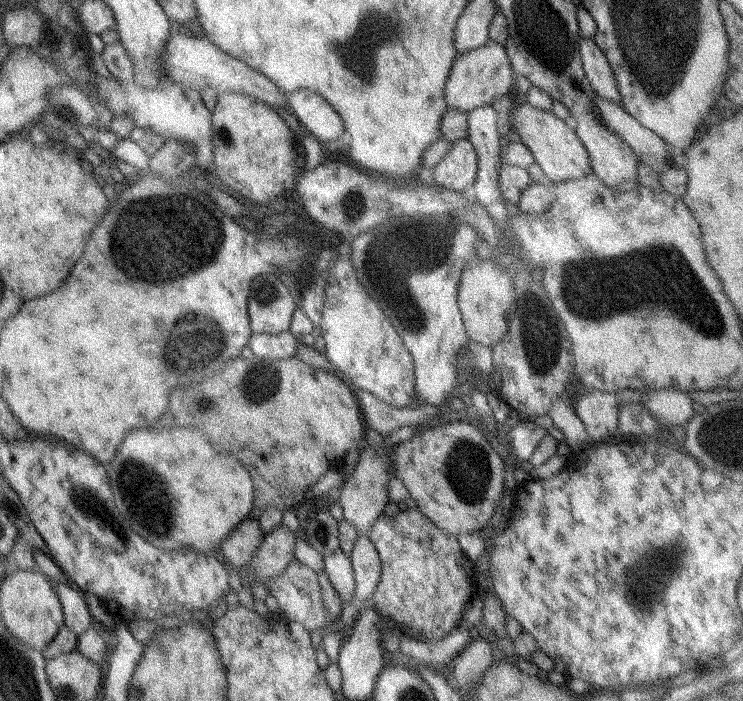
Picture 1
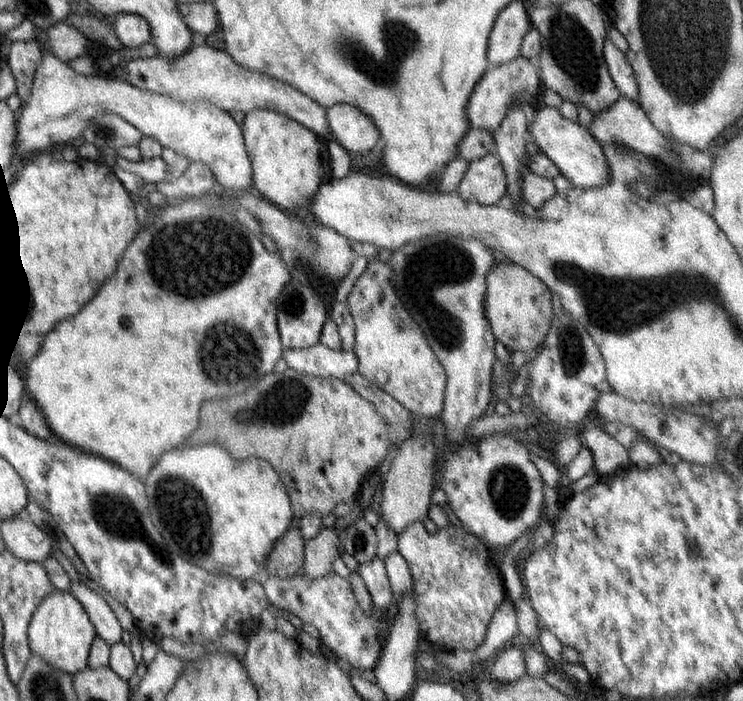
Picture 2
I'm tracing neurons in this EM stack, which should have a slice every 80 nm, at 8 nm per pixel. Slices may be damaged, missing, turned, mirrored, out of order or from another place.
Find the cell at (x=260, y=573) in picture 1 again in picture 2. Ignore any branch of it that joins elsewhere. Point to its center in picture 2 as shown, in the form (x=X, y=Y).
(x=320, y=552)

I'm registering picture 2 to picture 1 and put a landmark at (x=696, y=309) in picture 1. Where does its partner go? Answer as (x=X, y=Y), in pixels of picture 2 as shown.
(x=726, y=322)

